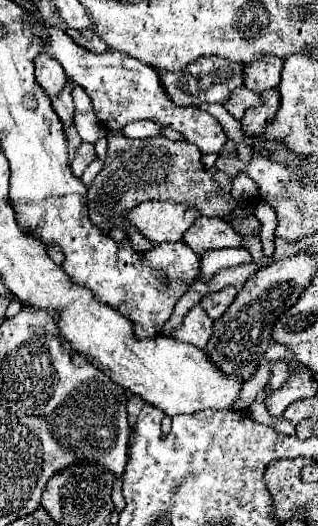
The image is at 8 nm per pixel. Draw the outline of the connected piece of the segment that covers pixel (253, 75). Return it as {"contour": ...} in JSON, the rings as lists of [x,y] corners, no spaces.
{"contour":[[[278,56],[260,58],[258,62],[246,64],[244,86],[250,88],[250,90],[256,92],[256,94],[262,94],[264,90],[278,88],[282,64],[284,64],[284,58],[278,58]]]}

